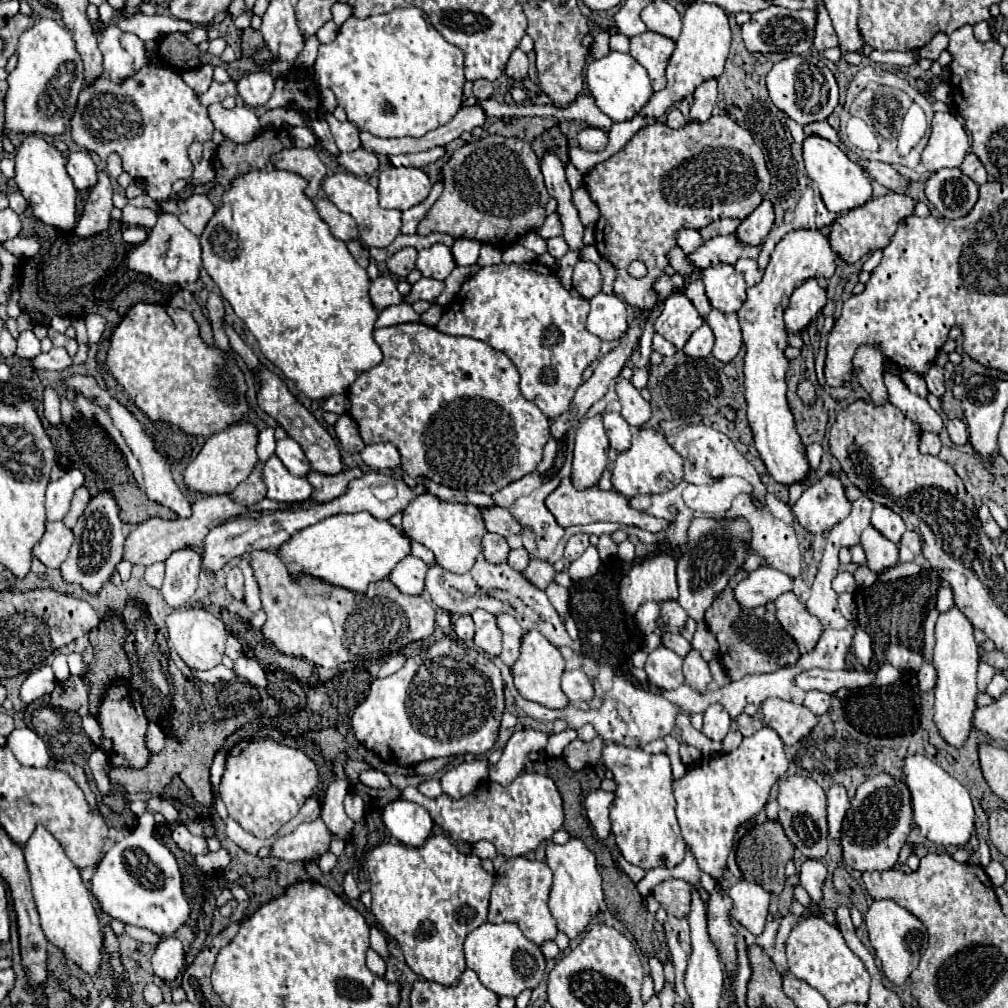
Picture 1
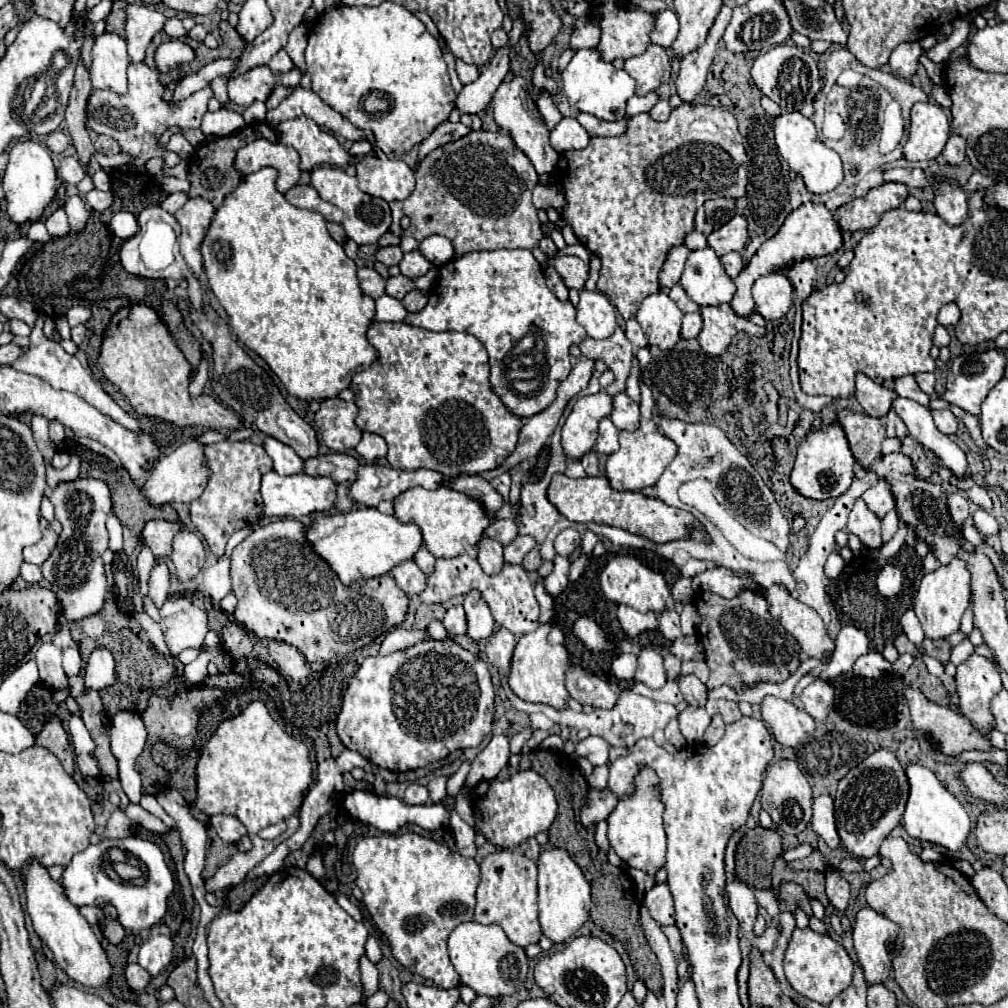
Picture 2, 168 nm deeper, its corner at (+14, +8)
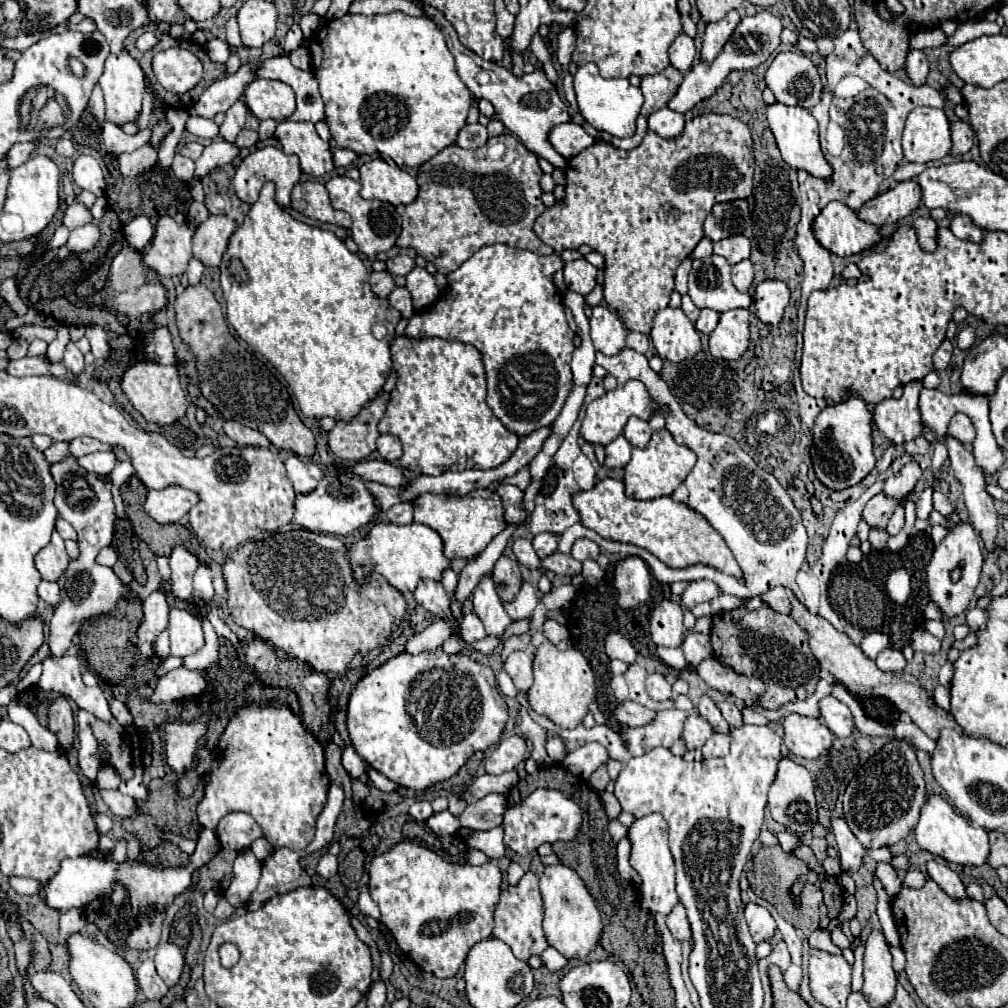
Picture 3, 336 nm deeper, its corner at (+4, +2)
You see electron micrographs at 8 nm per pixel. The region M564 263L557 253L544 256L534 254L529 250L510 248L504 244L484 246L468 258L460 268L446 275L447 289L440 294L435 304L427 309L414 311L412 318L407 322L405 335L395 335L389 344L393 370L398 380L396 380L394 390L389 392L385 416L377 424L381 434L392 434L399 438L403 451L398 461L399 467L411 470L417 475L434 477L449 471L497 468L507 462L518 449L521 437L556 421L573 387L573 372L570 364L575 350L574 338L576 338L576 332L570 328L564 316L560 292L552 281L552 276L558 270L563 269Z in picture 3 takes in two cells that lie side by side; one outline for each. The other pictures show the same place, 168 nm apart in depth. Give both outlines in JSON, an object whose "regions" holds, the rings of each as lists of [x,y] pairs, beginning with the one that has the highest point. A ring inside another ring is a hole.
{"regions":[[[[504,244],[484,246],[460,268],[446,275],[447,289],[435,304],[414,311],[407,322],[405,335],[412,338],[456,340],[480,350],[487,378],[487,404],[508,430],[521,437],[555,422],[573,387],[570,364],[576,332],[564,316],[560,292],[552,281],[552,276],[563,269],[564,263],[557,253],[544,256]]],[[[395,335],[389,344],[393,370],[396,372],[398,380],[396,380],[395,388],[392,392],[389,392],[389,398],[386,405],[385,416],[377,424],[379,432],[381,434],[392,434],[397,436],[402,444],[402,457],[399,458],[398,465],[406,470],[411,470],[417,475],[427,476],[440,476],[444,472],[449,471],[462,471],[467,469],[478,469],[478,470],[490,470],[491,468],[497,468],[504,462],[507,462],[514,451],[518,449],[521,436],[508,430],[501,420],[493,414],[492,409],[488,406],[487,397],[487,378],[484,368],[484,361],[481,358],[480,350],[465,342],[458,342],[456,340],[448,340],[444,338],[429,337],[429,338],[412,338],[408,335],[398,336]]]]}

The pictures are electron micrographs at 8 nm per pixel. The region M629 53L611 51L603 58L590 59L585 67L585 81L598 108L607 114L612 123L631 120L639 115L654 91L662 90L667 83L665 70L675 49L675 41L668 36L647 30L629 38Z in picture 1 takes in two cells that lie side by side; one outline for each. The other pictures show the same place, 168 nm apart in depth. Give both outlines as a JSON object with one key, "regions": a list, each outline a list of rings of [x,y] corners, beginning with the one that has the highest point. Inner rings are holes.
{"regions":[[[[647,30],[629,38],[629,44],[630,55],[646,68],[652,89],[662,90],[667,83],[665,70],[675,49],[675,41],[668,36]]],[[[611,51],[603,58],[590,59],[585,67],[585,81],[590,94],[596,99],[598,108],[607,114],[612,123],[631,120],[639,115],[654,90],[646,68],[637,62],[630,53]]]]}

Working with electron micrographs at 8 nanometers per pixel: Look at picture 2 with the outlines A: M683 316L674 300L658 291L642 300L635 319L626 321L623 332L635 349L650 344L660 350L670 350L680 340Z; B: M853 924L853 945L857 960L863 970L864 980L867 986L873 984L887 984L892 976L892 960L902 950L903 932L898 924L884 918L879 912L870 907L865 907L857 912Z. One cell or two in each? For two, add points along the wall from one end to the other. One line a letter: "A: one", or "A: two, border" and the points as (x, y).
A: two, border (635, 318), (642, 331), (649, 343)
B: one

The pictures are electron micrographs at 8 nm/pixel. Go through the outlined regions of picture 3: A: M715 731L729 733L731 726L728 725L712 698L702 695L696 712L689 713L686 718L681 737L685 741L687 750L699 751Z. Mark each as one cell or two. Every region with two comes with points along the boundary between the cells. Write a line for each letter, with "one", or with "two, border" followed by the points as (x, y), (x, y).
A: two, border (696, 713), (699, 713), (714, 731)

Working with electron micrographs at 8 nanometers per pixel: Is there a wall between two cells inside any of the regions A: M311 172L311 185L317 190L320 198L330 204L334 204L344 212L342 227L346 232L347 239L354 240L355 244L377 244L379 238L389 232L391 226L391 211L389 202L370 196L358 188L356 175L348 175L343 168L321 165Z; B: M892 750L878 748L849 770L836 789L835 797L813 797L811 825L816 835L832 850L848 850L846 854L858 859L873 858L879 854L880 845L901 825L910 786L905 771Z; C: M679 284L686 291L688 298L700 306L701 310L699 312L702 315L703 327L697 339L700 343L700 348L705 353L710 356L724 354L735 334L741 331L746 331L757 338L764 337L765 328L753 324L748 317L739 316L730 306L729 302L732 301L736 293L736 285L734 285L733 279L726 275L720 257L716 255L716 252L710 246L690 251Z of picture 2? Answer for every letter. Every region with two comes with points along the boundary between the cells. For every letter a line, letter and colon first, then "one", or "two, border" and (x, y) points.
A: one
B: two, border (833, 797), (836, 831), (839, 835), (842, 849)
C: two, border (728, 303), (705, 305), (700, 308)

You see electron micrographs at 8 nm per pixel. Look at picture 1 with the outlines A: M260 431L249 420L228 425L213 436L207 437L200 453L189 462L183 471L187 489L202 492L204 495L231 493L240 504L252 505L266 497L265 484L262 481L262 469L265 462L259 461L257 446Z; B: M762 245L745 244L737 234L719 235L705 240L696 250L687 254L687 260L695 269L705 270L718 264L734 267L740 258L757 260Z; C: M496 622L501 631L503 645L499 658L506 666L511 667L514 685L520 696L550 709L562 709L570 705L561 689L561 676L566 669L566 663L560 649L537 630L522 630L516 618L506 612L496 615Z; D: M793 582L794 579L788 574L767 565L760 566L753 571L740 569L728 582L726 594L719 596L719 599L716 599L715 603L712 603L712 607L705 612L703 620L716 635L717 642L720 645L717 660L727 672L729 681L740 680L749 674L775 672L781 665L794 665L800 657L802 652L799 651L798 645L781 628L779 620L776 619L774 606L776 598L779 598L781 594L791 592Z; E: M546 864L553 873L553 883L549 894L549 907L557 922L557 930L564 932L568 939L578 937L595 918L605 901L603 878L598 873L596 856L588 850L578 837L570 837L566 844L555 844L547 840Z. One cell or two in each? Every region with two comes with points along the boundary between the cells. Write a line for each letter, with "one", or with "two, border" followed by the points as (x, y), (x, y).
A: two, border (258, 460), (250, 474), (230, 492)
B: one
C: two, border (524, 630), (521, 635), (519, 653), (512, 666)
D: two, border (751, 571), (733, 588), (735, 599), (745, 607), (756, 607), (770, 600), (773, 603)
E: one

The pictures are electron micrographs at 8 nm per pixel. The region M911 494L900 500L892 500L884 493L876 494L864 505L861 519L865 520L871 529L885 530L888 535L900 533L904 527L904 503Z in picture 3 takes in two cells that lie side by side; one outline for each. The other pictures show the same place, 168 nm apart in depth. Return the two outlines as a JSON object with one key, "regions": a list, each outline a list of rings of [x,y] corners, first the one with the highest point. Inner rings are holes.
{"regions":[[[[884,493],[876,494],[864,505],[861,519],[865,520],[871,529],[885,530],[897,506],[903,505],[910,498],[911,494],[900,500],[889,499]]],[[[899,505],[896,508],[896,511],[893,512],[892,516],[889,518],[888,527],[885,528],[885,531],[888,535],[895,535],[900,533],[902,527],[904,527],[905,519],[904,505]]]]}

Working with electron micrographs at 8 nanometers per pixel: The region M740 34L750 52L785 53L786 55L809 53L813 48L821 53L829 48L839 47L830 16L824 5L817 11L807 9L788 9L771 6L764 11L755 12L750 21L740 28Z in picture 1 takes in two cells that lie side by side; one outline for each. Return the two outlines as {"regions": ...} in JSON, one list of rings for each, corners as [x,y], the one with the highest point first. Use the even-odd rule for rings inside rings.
{"regions":[[[[824,5],[820,6],[817,10],[817,24],[813,47],[819,53],[829,48],[839,47],[836,31],[834,31],[830,16]]],[[[771,6],[764,11],[755,12],[750,21],[740,28],[740,34],[750,52],[785,53],[786,55],[809,53],[814,47],[817,11],[807,9],[788,9]]]]}

